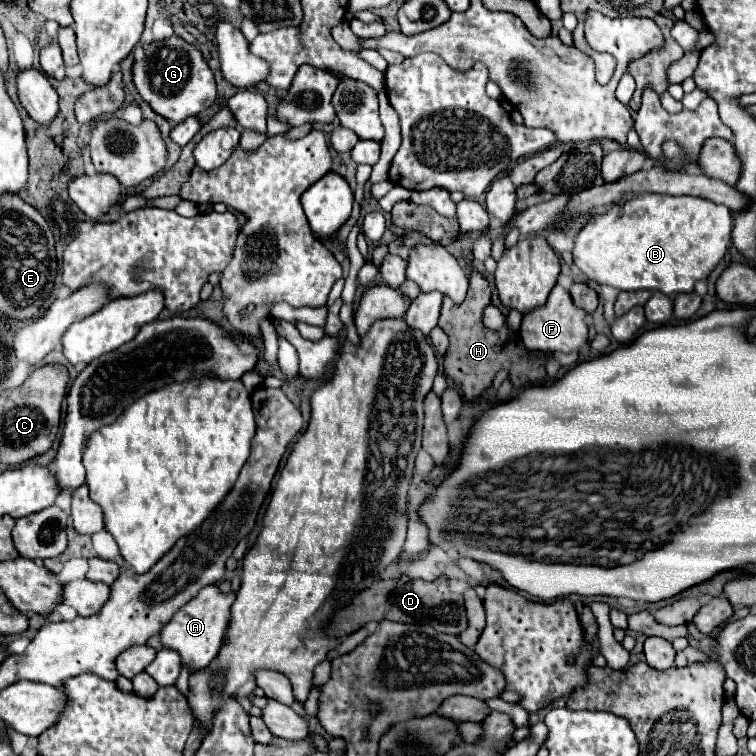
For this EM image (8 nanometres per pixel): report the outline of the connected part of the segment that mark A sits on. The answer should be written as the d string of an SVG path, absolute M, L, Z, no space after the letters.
M205 586L193 600L189 600L183 608L179 608L173 614L173 618L161 628L159 632L161 644L165 648L175 650L181 656L181 666L189 668L191 674L207 668L217 656L229 624L229 612L231 612L233 600L235 600L233 592L221 594L217 586Z

